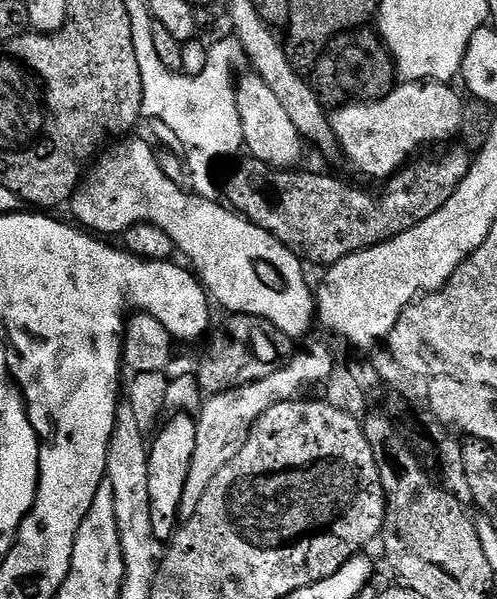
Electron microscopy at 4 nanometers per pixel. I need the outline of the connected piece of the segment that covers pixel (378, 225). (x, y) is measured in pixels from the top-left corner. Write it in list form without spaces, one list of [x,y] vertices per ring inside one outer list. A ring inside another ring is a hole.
[[[453,144],[451,147],[448,147],[448,148],[453,147],[453,149],[448,149],[445,151],[445,153],[436,153],[433,155],[433,157],[424,157],[425,155],[420,155],[420,156],[417,156],[415,159],[409,160],[408,164],[405,165],[403,169],[393,173],[391,177],[387,178],[385,185],[388,185],[388,186],[386,186],[385,189],[381,191],[381,193],[371,193],[371,191],[368,189],[359,189],[358,186],[351,185],[351,183],[348,181],[339,181],[338,178],[327,177],[327,175],[324,173],[299,173],[298,171],[299,168],[296,168],[296,167],[293,167],[291,169],[276,169],[274,166],[267,165],[265,161],[260,161],[257,159],[257,157],[251,156],[251,155],[245,156],[246,158],[245,161],[240,161],[237,163],[236,166],[233,167],[232,174],[230,174],[228,177],[228,182],[226,182],[225,185],[223,182],[222,193],[225,193],[225,195],[228,196],[228,198],[226,198],[227,204],[231,206],[231,208],[235,209],[236,212],[240,214],[240,216],[247,217],[249,221],[253,221],[253,223],[255,223],[258,227],[262,227],[263,229],[270,231],[274,236],[279,238],[279,240],[283,242],[284,245],[288,245],[292,249],[296,250],[296,252],[300,254],[301,258],[303,258],[305,262],[311,263],[311,261],[313,261],[313,263],[316,265],[321,265],[321,267],[327,267],[327,266],[333,265],[334,263],[338,263],[342,259],[346,259],[346,255],[354,255],[355,253],[357,253],[358,251],[362,251],[363,249],[369,249],[370,247],[374,247],[375,245],[381,245],[382,243],[386,243],[390,239],[394,239],[398,235],[402,235],[406,231],[410,231],[418,223],[422,223],[422,219],[426,219],[430,215],[434,215],[434,211],[438,211],[439,209],[441,209],[443,205],[445,205],[445,203],[447,203],[448,200],[450,199],[450,195],[454,195],[454,191],[456,190],[456,188],[460,186],[460,184],[462,183],[462,179],[468,173],[469,167],[472,166],[472,157],[470,156],[470,153],[467,153],[467,151],[464,150],[462,146],[460,145],[455,146],[455,145],[456,144]]]

